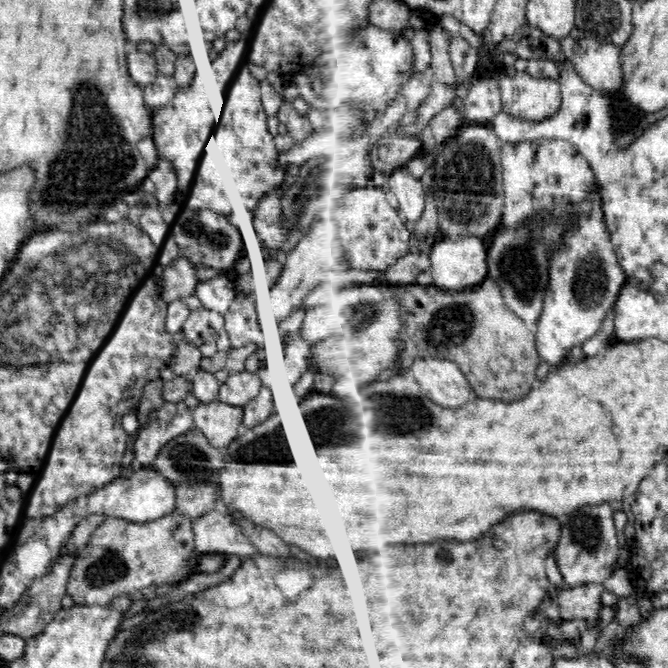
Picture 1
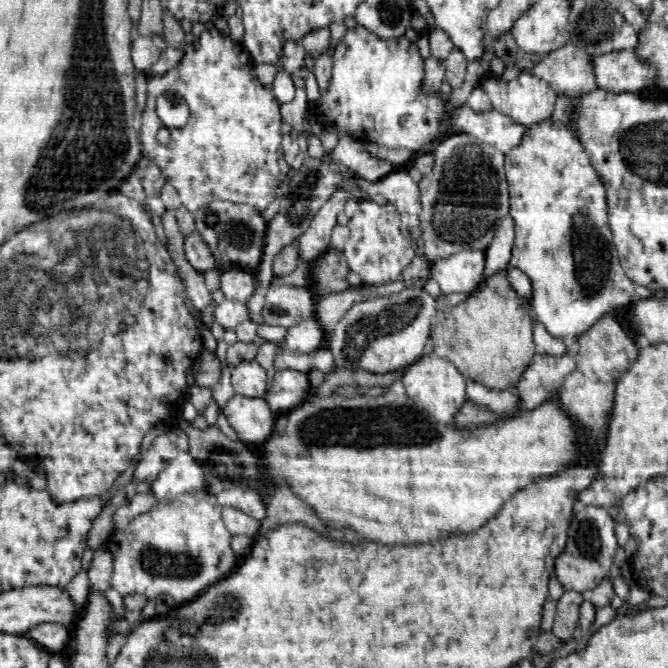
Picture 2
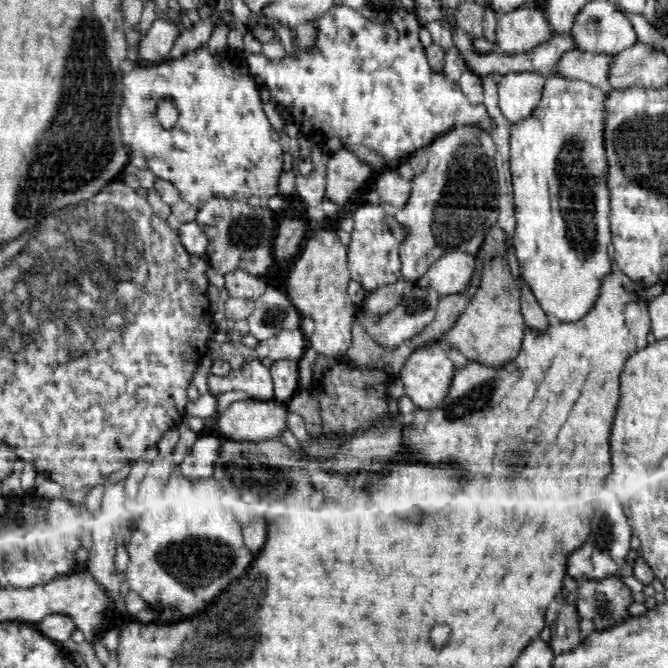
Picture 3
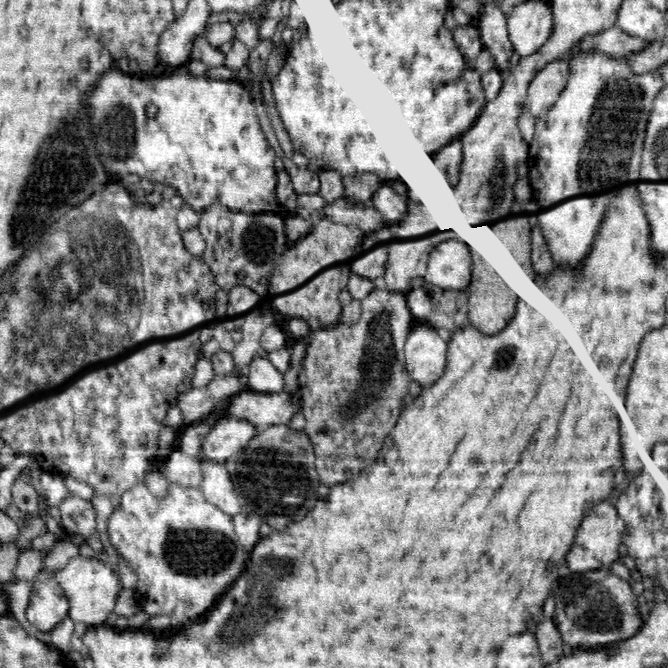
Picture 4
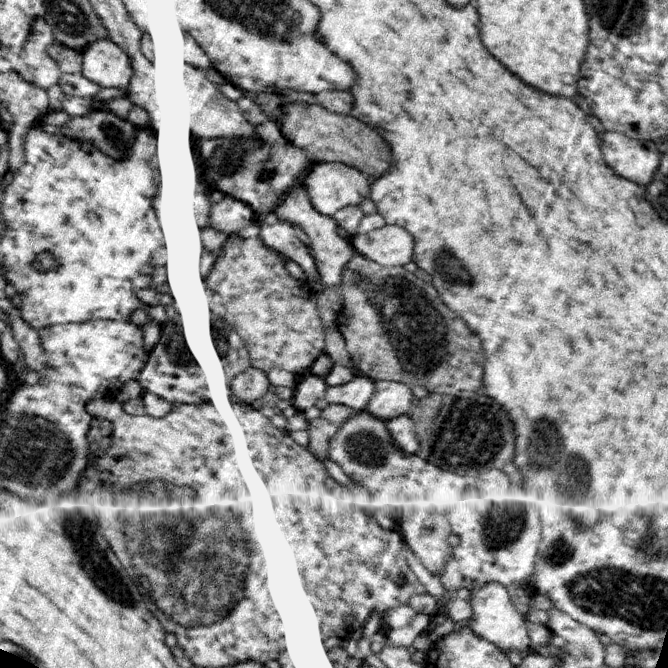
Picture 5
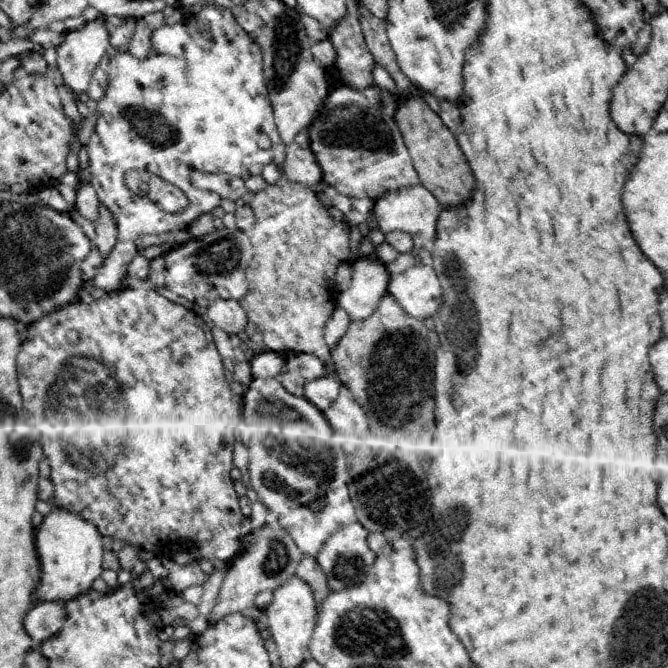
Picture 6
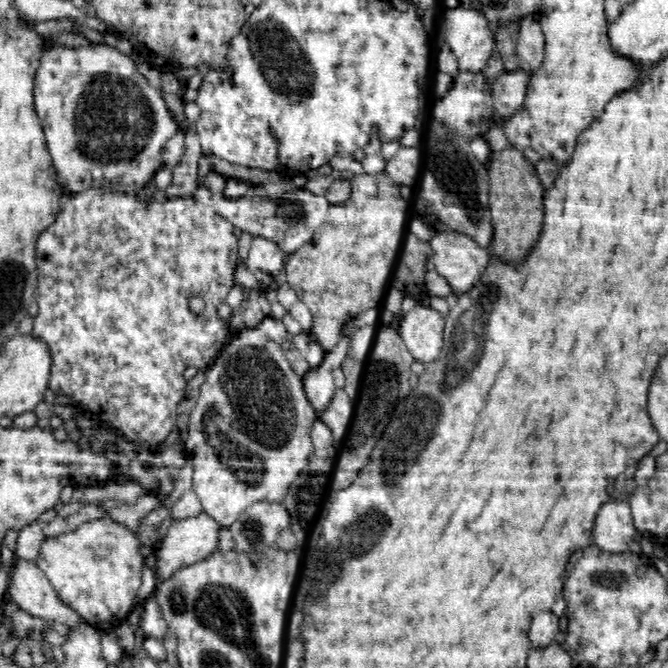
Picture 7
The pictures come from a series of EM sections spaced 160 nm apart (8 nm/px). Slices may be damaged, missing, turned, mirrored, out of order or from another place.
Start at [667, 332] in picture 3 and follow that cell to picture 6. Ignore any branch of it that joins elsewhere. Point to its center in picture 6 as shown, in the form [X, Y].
[642, 92]

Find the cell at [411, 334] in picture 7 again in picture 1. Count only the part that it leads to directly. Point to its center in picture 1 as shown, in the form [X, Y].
[443, 381]

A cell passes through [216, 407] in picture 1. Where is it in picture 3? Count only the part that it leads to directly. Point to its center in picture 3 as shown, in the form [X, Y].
[246, 420]

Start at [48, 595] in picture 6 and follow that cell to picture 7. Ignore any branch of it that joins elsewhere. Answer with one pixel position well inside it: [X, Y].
[17, 382]

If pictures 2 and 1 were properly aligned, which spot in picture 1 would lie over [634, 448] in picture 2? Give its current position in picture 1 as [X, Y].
[644, 436]

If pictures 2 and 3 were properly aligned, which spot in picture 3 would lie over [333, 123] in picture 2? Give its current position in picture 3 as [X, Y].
[327, 124]

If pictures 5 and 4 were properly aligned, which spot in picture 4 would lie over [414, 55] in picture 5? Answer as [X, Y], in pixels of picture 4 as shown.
[618, 272]

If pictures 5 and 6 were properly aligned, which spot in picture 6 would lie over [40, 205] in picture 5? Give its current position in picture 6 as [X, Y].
[186, 60]

